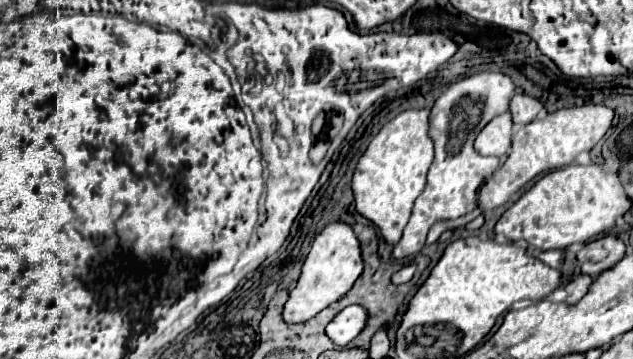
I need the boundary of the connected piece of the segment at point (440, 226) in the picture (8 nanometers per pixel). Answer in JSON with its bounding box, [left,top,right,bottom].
[427,216,473,244]

